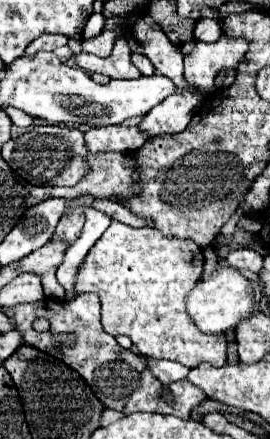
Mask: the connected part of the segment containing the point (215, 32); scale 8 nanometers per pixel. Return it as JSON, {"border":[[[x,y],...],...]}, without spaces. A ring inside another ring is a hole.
{"border":[[[198,20],[194,28],[194,40],[200,42],[216,42],[222,36],[222,28],[216,20]]]}

